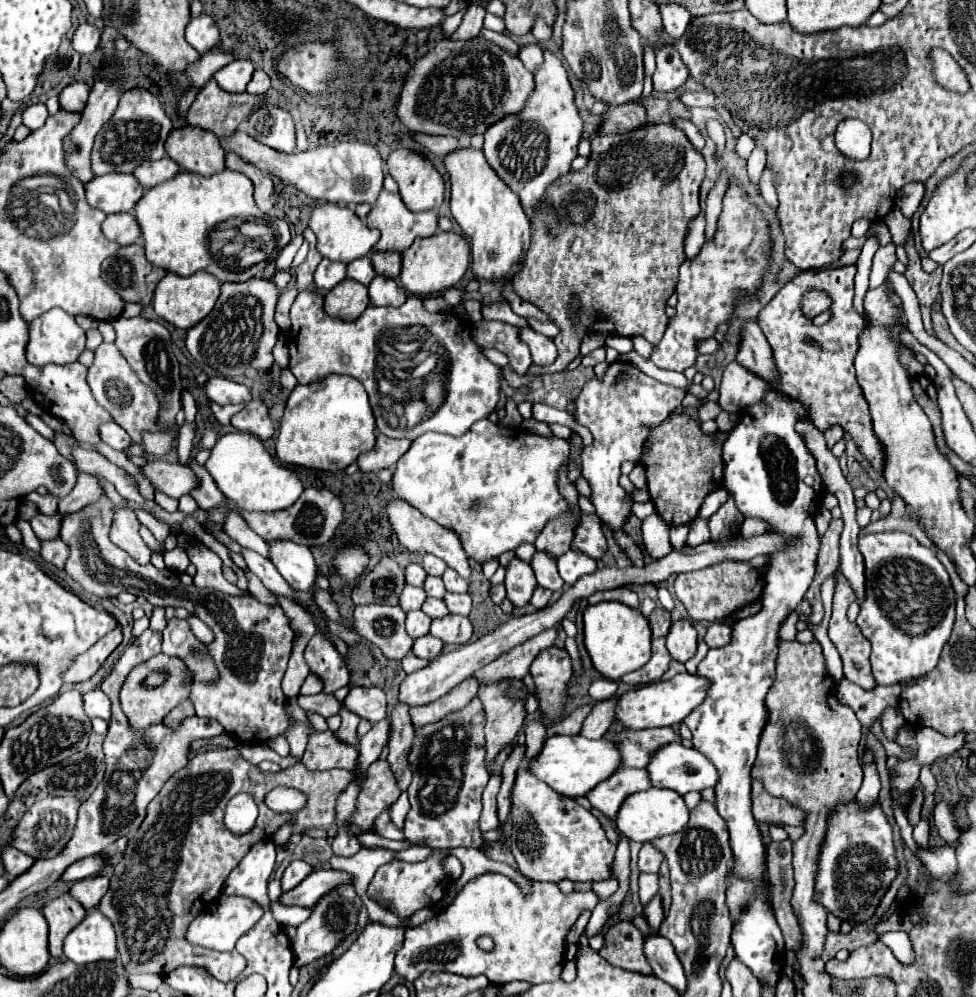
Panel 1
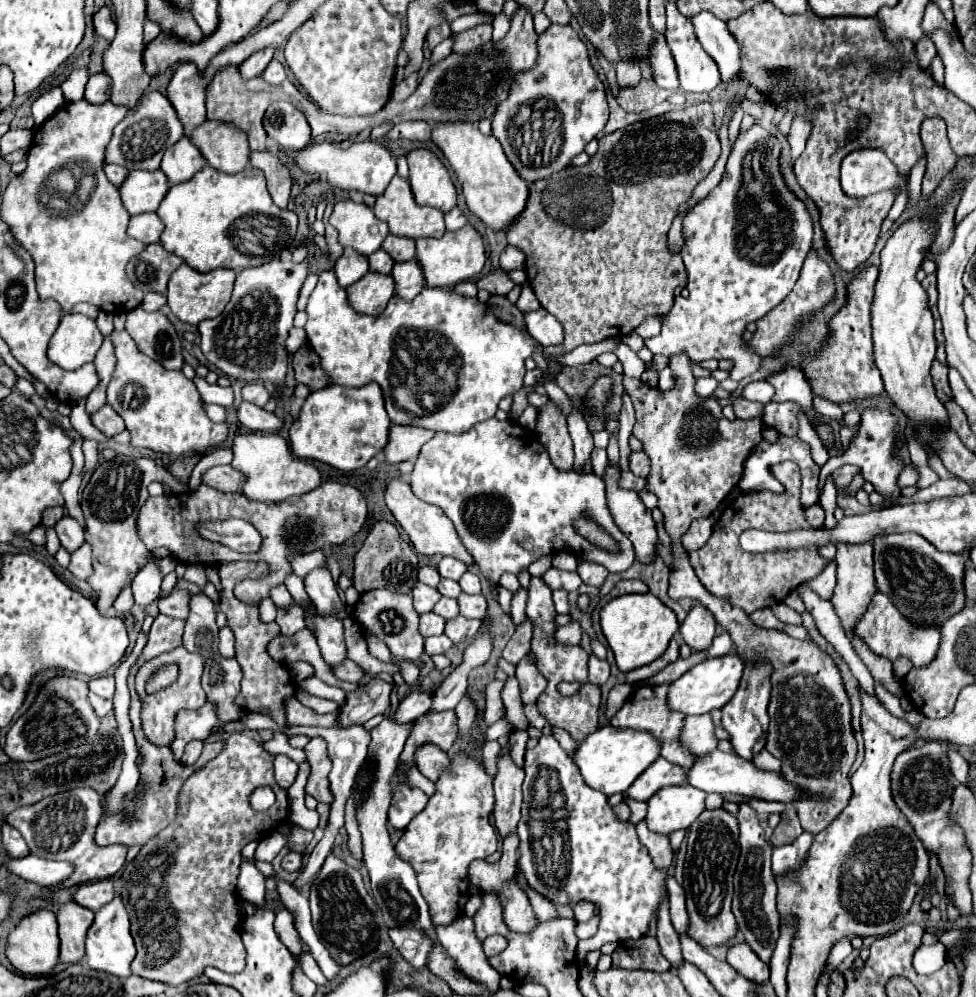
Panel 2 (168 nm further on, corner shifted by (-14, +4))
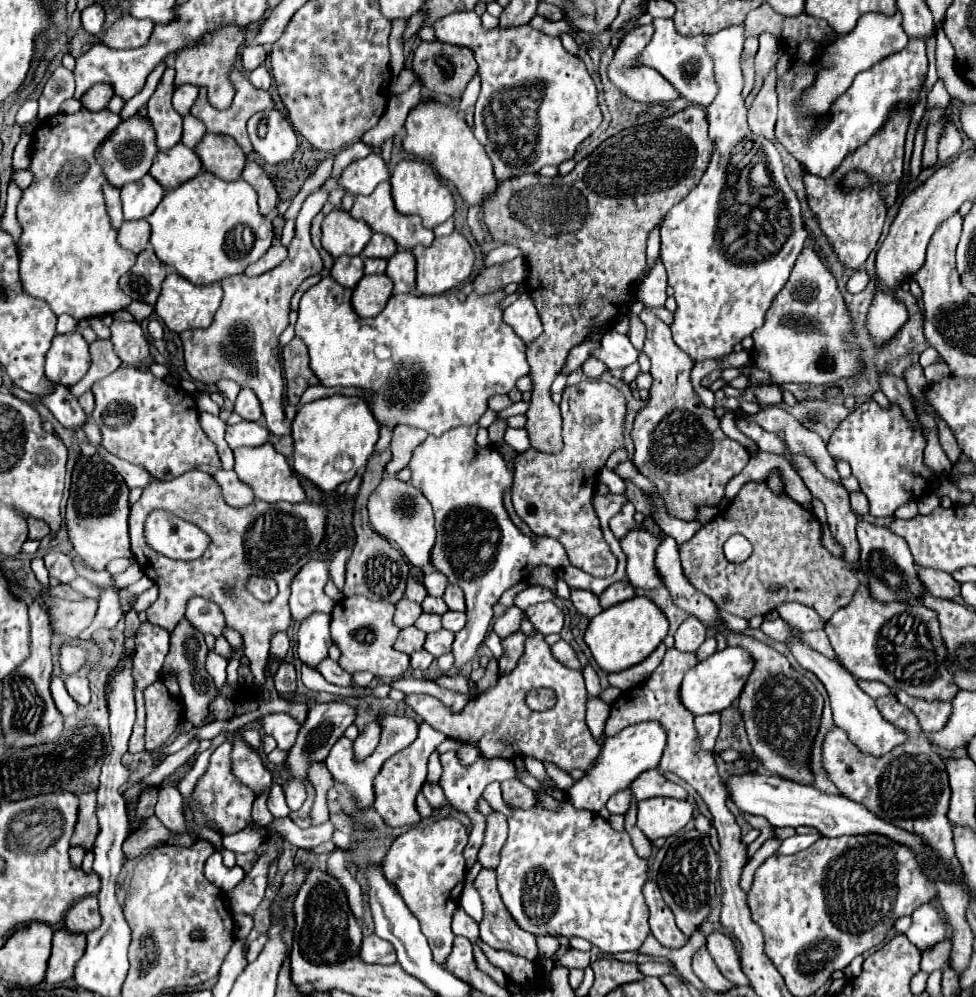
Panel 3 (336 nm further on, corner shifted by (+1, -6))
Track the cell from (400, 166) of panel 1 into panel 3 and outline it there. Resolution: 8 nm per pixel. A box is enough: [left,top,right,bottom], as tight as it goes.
[391,160,455,228]

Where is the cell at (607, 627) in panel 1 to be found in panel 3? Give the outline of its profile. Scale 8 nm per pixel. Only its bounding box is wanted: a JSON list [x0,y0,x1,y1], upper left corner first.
[585,596,669,672]

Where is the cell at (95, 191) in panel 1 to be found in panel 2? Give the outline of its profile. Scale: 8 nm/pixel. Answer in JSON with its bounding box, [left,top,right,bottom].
[120,170,168,216]

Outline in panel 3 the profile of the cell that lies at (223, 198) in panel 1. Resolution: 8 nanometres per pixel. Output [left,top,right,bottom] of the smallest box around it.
[147,172,273,284]

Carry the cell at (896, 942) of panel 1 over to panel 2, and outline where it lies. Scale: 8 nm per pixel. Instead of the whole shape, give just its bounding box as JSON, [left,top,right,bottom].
[914,944,944,974]

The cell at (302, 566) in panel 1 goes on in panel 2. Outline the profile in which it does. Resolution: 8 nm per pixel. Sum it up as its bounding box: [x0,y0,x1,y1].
[304,568,348,620]

